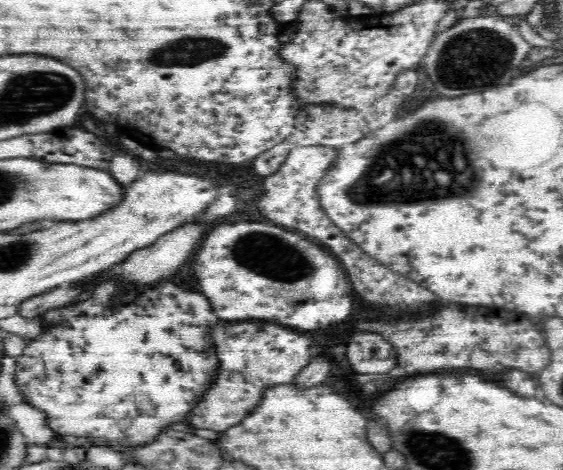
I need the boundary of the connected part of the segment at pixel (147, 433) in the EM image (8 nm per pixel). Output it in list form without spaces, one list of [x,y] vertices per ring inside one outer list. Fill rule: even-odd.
[[[162,279],[162,281],[156,281],[152,285],[142,286],[142,295],[132,303],[132,305],[126,305],[120,313],[120,311],[110,311],[110,307],[106,307],[104,313],[112,313],[110,317],[102,317],[104,313],[100,315],[78,315],[78,317],[72,317],[72,321],[62,322],[56,326],[56,323],[50,323],[50,325],[42,325],[42,333],[33,340],[27,342],[26,347],[23,349],[23,354],[17,358],[16,363],[16,386],[22,390],[24,399],[28,405],[39,407],[42,409],[49,418],[50,427],[56,431],[56,433],[64,433],[64,435],[76,435],[76,437],[88,437],[88,439],[108,439],[108,441],[118,441],[122,443],[124,439],[128,439],[130,447],[142,445],[142,443],[148,443],[154,441],[162,431],[170,428],[172,423],[185,422],[188,413],[192,413],[192,409],[196,406],[196,403],[200,403],[201,395],[207,390],[208,386],[211,386],[213,379],[216,377],[219,361],[214,351],[213,341],[210,328],[212,325],[226,325],[226,321],[218,319],[216,313],[212,311],[210,303],[206,301],[206,297],[202,293],[194,293],[194,291],[182,291],[174,285],[174,280]]]

